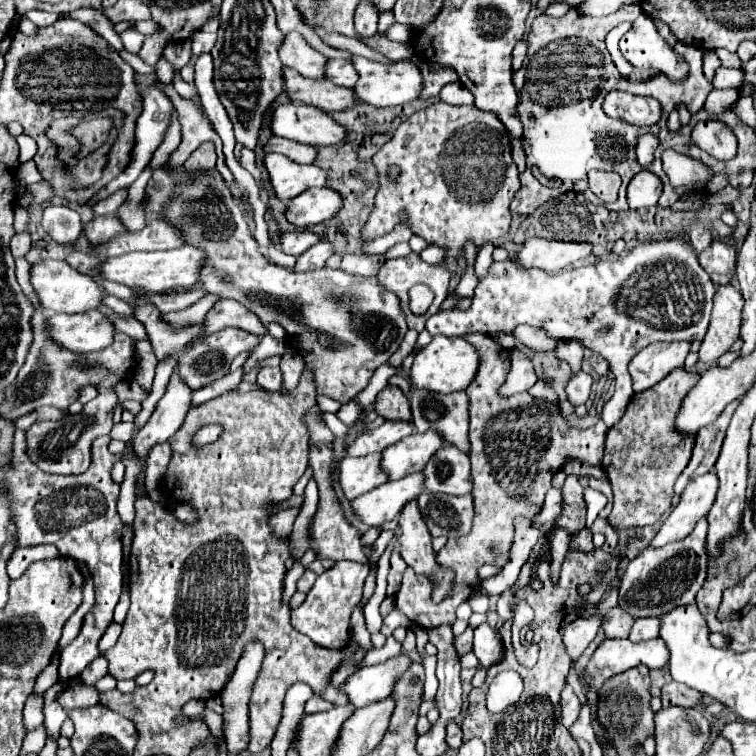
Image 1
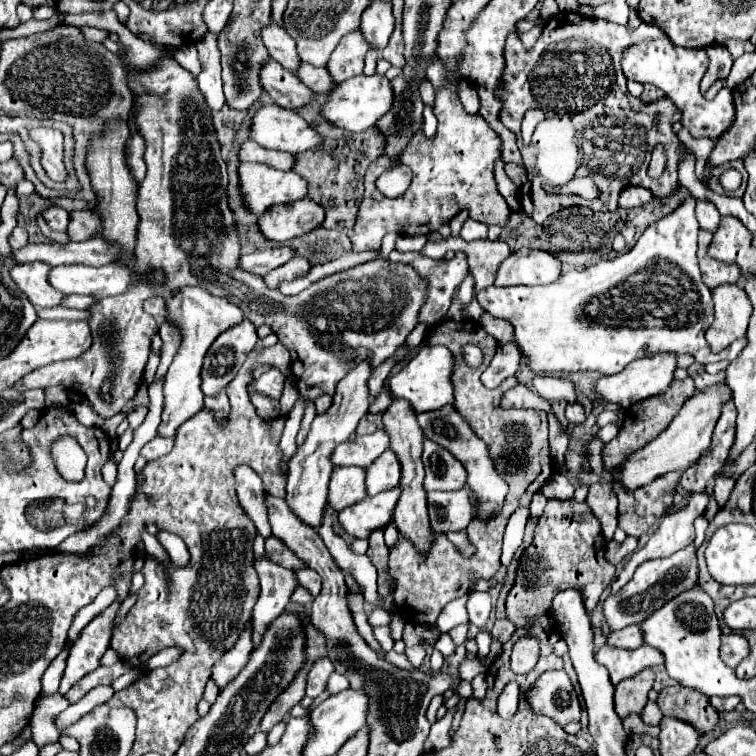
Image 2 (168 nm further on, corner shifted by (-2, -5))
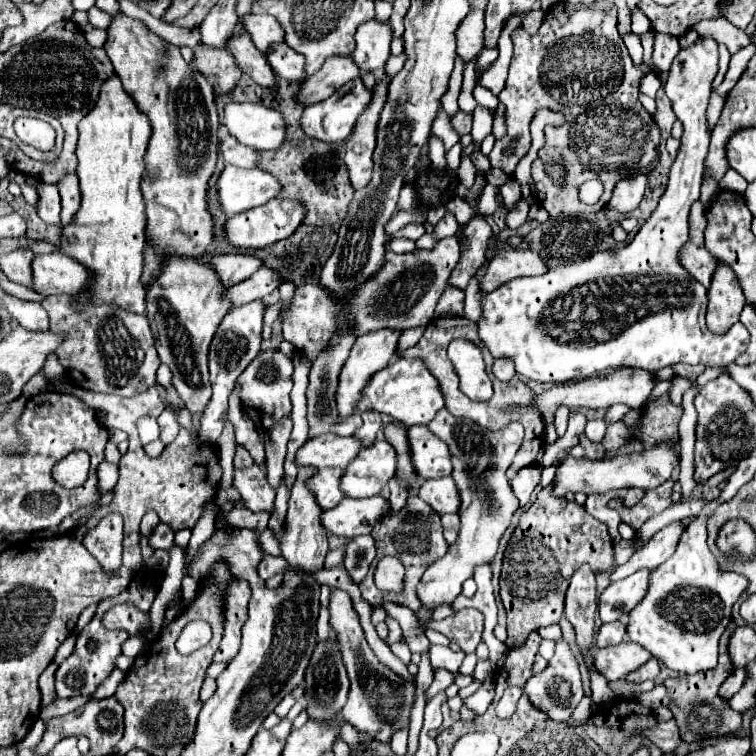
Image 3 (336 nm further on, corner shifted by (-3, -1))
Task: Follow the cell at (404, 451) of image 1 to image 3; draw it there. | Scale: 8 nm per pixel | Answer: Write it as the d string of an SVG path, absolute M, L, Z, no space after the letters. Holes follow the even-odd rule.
M375 440L371 448L359 452L359 456L347 466L341 478L341 490L349 498L367 498L383 492L383 486L395 476L395 450L385 440Z

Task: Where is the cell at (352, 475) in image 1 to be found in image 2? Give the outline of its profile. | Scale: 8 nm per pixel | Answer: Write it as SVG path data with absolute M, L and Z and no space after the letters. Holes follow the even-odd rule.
M334 468L328 488L327 513L332 515L342 508L366 498L364 470L362 468Z

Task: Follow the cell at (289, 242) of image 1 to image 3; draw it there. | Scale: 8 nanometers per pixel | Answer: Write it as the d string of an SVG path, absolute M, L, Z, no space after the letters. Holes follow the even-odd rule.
M229 252L229 254L213 256L213 266L219 280L225 286L233 286L247 280L253 272L257 272L263 266L263 260L259 260L259 256L255 254Z

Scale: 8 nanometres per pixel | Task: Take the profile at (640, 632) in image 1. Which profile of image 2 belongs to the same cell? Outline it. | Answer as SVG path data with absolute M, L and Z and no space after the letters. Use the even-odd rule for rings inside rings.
M626 626L622 630L612 630L606 636L606 644L608 646L616 646L616 648L638 648L642 646L642 630L640 626Z

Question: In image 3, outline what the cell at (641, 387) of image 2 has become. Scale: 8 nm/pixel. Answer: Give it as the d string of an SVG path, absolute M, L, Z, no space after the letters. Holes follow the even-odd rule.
M619 368L619 370L611 370L611 372L605 372L605 374L597 374L595 378L585 378L585 380L579 380L575 384L559 384L559 386L553 386L551 390L543 392L541 396L535 398L535 404L541 412L541 418L543 418L543 424L549 426L553 422L553 414L555 410L565 404L569 406L571 410L575 408L609 408L613 404L625 404L629 408L641 408L649 394L653 392L657 384L657 378L653 376L653 372L647 372L643 368Z

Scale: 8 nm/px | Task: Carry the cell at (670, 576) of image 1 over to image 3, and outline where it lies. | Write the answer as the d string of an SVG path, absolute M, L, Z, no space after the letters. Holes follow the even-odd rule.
M641 568L625 580L611 582L599 596L599 616L603 622L625 622L631 608L643 600L649 588L649 576L653 570Z

